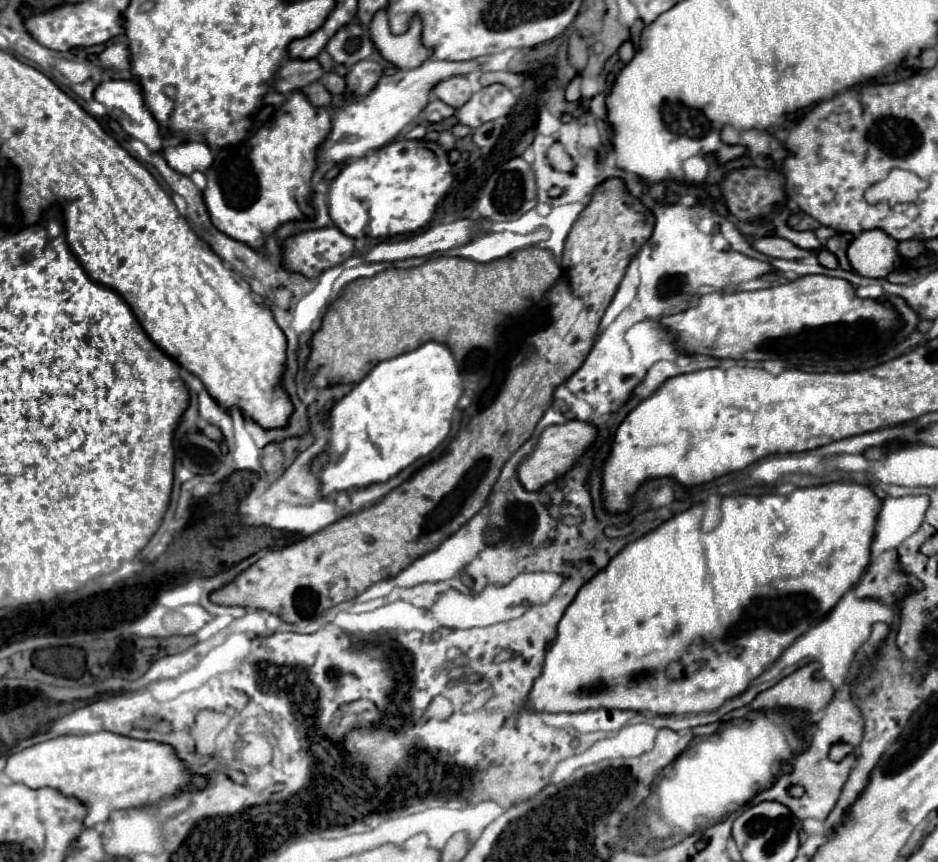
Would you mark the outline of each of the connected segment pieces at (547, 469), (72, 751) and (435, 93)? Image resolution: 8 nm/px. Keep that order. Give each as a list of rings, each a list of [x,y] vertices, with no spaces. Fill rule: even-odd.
[[[567,421],[563,425],[547,427],[537,437],[537,443],[535,443],[533,451],[529,455],[525,455],[523,461],[517,467],[517,479],[523,485],[523,489],[537,491],[545,483],[563,475],[563,469],[567,469],[567,465],[573,465],[577,461],[577,457],[593,443],[595,435],[597,435],[595,427],[591,423],[583,423],[583,421]]]
[[[99,731],[85,737],[57,737],[33,747],[15,751],[7,757],[3,775],[13,783],[23,783],[29,789],[53,787],[65,797],[77,799],[87,807],[83,825],[107,821],[115,809],[135,809],[157,803],[175,795],[181,789],[203,787],[201,777],[189,775],[183,761],[175,757],[171,745],[157,741],[137,741],[109,731]]]
[[[463,75],[447,77],[431,89],[431,97],[441,99],[441,101],[445,101],[447,105],[451,105],[455,109],[459,109],[459,105],[463,105],[471,97],[471,93],[473,93],[471,85],[469,85],[467,77],[463,77]]]

